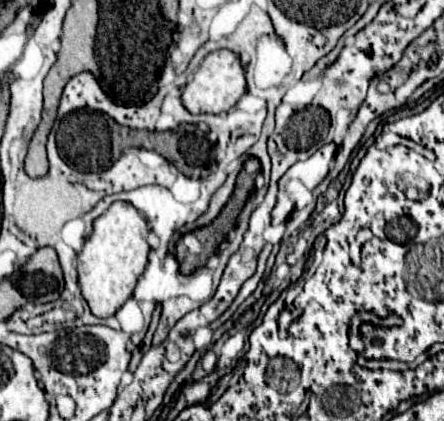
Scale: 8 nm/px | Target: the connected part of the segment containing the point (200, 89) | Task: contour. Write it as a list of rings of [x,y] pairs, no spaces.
[[[216,50],[202,60],[194,78],[184,86],[182,104],[192,114],[200,114],[200,112],[220,114],[224,110],[230,110],[242,98],[244,92],[246,92],[246,76],[240,56],[232,50]]]

